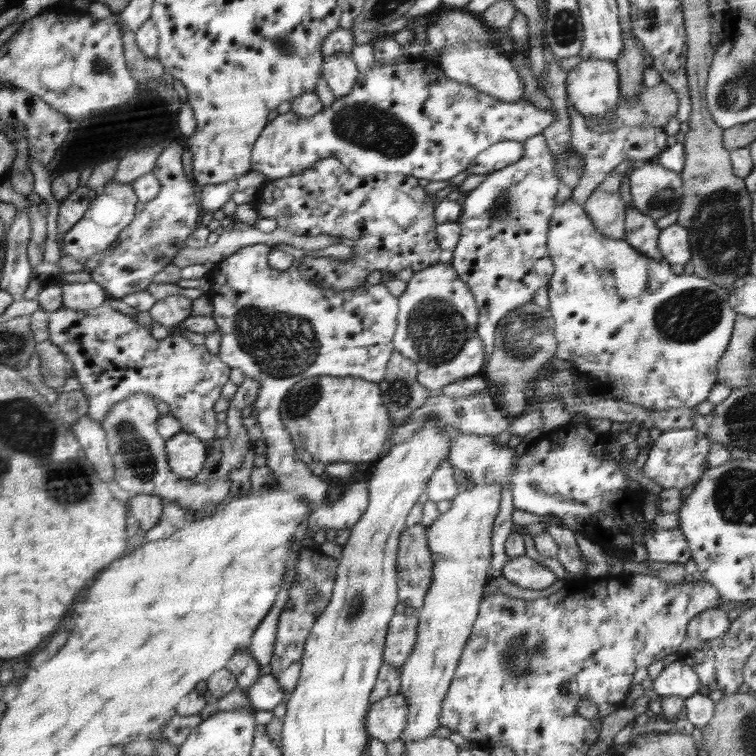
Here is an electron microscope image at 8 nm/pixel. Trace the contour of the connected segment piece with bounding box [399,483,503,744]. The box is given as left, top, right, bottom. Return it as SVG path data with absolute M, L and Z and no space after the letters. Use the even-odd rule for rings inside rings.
M477 484L472 489L466 489L463 492L459 492L452 499L452 508L444 514L440 514L434 522L432 522L427 529L427 542L431 548L432 560L434 560L434 565L432 565L432 584L428 587L428 594L424 597L424 604L422 608L416 611L419 617L419 630L418 630L418 641L415 643L415 650L412 651L406 663L402 666L402 674L400 674L400 690L399 692L406 697L408 700L408 724L407 728L404 728L404 732L399 736L400 740L406 743L412 743L414 741L424 740L432 734L440 724L440 715L443 714L443 700L444 696L447 696L451 688L452 679L455 678L455 672L458 670L459 661L462 659L464 648L467 646L467 641L470 639L472 628L475 626L476 618L479 616L480 602L482 602L482 590L484 590L484 584L488 582L490 577L488 570L490 570L490 560L492 560L492 530L495 527L496 516L499 515L499 508L502 506L502 486L498 484Z

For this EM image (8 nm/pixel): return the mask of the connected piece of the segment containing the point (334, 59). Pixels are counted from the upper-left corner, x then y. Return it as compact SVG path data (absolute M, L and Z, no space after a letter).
M336 54L324 58L322 76L327 80L335 98L344 98L363 77L356 62L348 54Z

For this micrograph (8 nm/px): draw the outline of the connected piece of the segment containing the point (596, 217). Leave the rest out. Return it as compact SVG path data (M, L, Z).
M612 174L592 192L591 198L583 204L587 215L594 221L595 228L605 237L618 240L624 237L624 218L626 210L620 202L621 174Z

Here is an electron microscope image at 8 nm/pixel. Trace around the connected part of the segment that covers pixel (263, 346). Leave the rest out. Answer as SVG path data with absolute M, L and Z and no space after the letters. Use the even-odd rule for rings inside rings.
M347 239L338 244L332 244L318 250L306 250L296 248L294 245L284 244L250 244L234 254L230 254L224 260L217 262L207 278L212 282L210 288L210 299L213 303L212 318L218 324L218 331L222 335L218 356L224 364L230 368L240 368L245 377L258 382L260 389L253 408L258 411L256 419L257 426L262 432L262 440L268 447L267 464L276 475L277 484L282 485L286 492L292 495L300 495L302 500L308 499L315 505L315 510L326 500L328 485L322 481L320 476L313 475L306 463L298 459L295 444L291 440L291 434L284 427L282 414L283 401L291 389L302 380L320 376L356 377L367 382L378 383L387 375L387 366L391 360L394 347L392 346L392 334L396 326L396 314L398 312L399 300L396 300L384 283L370 285L364 281L356 289L334 289L320 287L318 282L306 279L300 272L300 264L313 255L320 258L334 258L338 262L350 260L354 254L354 242ZM276 249L292 254L293 263L284 272L274 270L268 264L268 255Z

